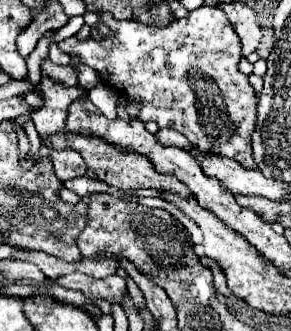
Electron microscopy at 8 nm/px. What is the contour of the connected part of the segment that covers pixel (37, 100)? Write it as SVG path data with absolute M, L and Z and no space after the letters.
M34 86L32 90L28 90L28 92L24 92L24 94L18 94L18 98L20 98L24 104L28 104L30 108L34 108L34 110L38 110L38 108L44 106L44 96L40 94L40 86Z

